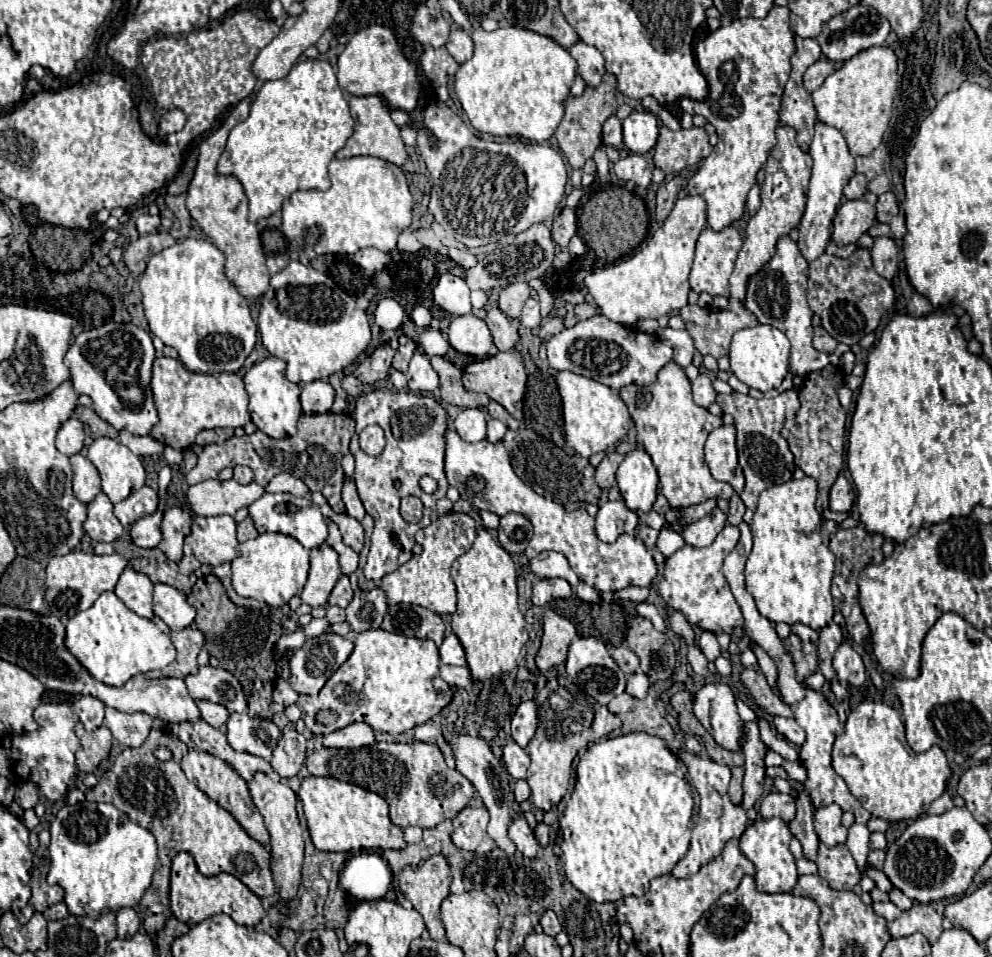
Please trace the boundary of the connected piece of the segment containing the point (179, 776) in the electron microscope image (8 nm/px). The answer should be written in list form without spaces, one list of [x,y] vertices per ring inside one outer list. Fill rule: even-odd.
[[[152,729],[150,737],[136,749],[124,749],[110,771],[106,771],[98,785],[88,791],[88,797],[92,801],[104,801],[112,803],[118,811],[128,815],[138,825],[146,827],[158,843],[158,865],[152,879],[152,885],[146,889],[142,901],[140,901],[140,917],[146,933],[154,935],[158,933],[164,923],[172,917],[170,911],[170,863],[172,857],[180,851],[188,851],[200,869],[202,875],[218,875],[222,871],[238,877],[250,891],[254,891],[258,897],[274,895],[276,885],[270,873],[270,853],[254,841],[240,825],[238,821],[222,809],[218,803],[214,803],[206,793],[202,793],[194,783],[190,783],[180,769],[180,759],[188,747],[172,737],[166,731]],[[166,745],[174,757],[166,763],[158,761],[154,757],[154,747]]]

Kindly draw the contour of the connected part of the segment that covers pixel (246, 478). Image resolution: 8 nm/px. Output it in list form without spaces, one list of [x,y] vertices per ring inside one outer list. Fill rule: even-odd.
[[[238,465],[238,467],[234,467],[234,479],[236,479],[238,483],[246,485],[246,483],[252,483],[252,481],[254,481],[254,473],[252,473],[250,467]]]

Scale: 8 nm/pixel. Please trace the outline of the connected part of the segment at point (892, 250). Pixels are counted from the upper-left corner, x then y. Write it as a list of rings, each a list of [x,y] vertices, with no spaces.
[[[876,237],[874,247],[870,249],[874,269],[884,279],[892,281],[898,271],[898,247],[890,237]]]

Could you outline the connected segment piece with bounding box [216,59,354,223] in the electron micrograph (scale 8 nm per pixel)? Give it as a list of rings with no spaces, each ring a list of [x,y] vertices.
[[[306,59],[292,67],[292,71],[278,81],[266,81],[250,103],[250,115],[246,121],[240,121],[228,137],[226,149],[218,159],[218,173],[236,177],[250,203],[250,221],[266,219],[272,213],[280,211],[286,197],[300,189],[318,189],[326,191],[330,187],[328,163],[334,159],[334,153],[344,147],[350,137],[354,121],[350,117],[348,103],[336,81],[336,71],[328,61]]]

